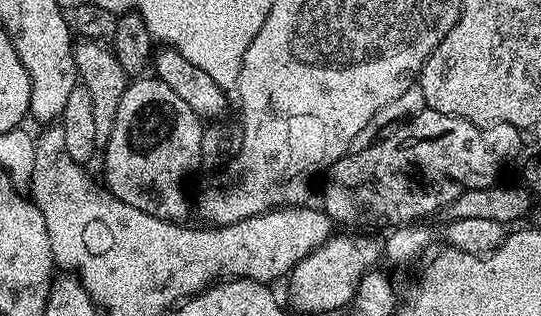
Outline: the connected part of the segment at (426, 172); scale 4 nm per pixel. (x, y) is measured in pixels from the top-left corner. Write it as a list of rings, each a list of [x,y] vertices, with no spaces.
[[[429,110],[422,111],[409,117],[405,123],[395,127],[389,134],[383,135],[377,143],[372,144],[368,149],[354,155],[347,154],[340,157],[325,173],[324,181],[326,180],[326,185],[322,188],[320,207],[335,225],[343,224],[346,227],[343,229],[346,230],[382,230],[378,228],[384,227],[385,224],[390,224],[389,226],[413,225],[423,219],[421,216],[430,216],[433,212],[441,213],[462,192],[476,190],[477,188],[491,188],[494,184],[499,183],[503,179],[502,171],[517,158],[518,151],[522,148],[522,136],[523,133],[510,124],[492,124],[488,128],[481,128],[480,125],[468,122],[464,118],[456,118]]]

